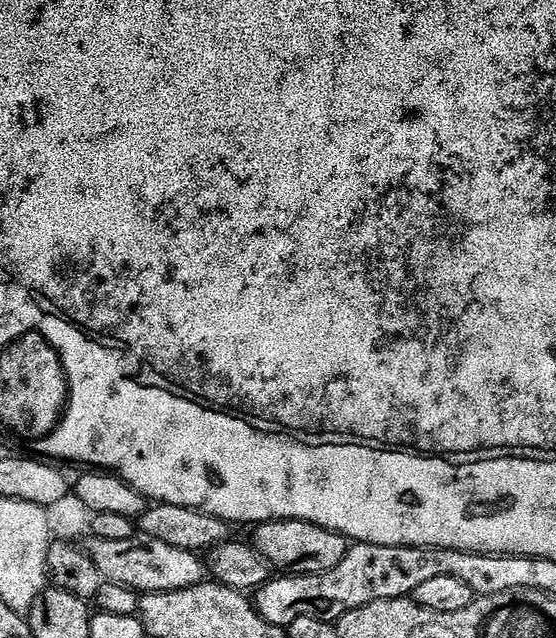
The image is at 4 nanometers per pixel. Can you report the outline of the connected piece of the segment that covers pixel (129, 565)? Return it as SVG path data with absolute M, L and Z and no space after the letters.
M135 536L128 540L100 540L94 538L88 546L90 558L100 568L103 579L112 584L126 586L129 590L137 590L147 594L159 594L165 590L183 590L189 586L201 586L207 577L208 570L203 559L198 554L193 554L180 548L172 548L172 544L164 544L164 540L152 540L145 536Z

